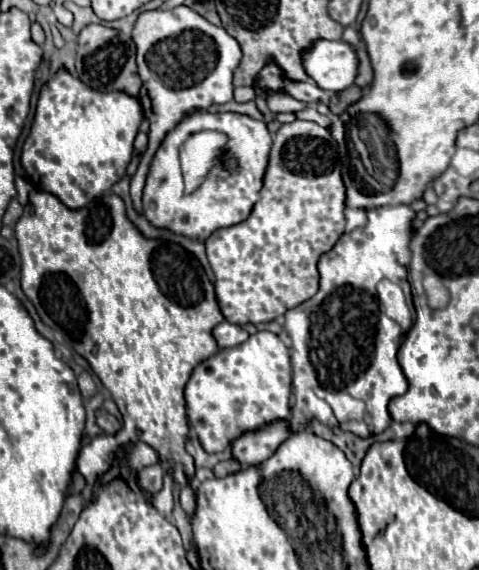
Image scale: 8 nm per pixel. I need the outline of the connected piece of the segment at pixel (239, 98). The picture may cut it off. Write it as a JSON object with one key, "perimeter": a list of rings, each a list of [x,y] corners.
{"perimeter":[[[237,87],[234,89],[234,100],[239,103],[254,100],[257,105],[257,95],[253,87]]]}

